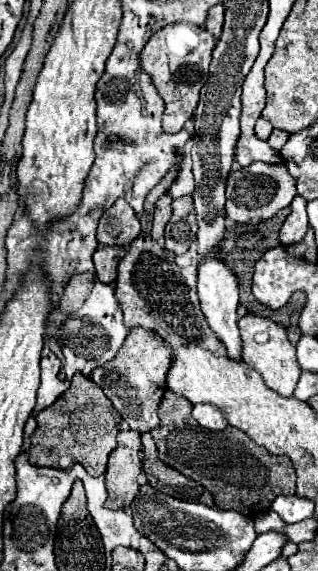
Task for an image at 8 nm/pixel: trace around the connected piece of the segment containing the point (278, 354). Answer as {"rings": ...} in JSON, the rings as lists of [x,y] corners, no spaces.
{"rings":[[[249,314],[239,320],[239,330],[241,330],[241,338],[243,338],[243,362],[249,364],[251,368],[255,368],[271,390],[275,390],[281,396],[293,396],[293,390],[301,376],[301,368],[297,366],[295,346],[287,340],[285,328],[267,318]]]}

